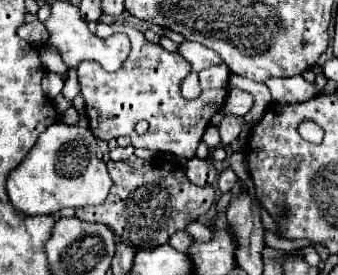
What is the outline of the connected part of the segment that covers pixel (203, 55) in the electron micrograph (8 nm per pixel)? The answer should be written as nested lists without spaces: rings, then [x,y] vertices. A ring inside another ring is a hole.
[[[183,42],[183,44],[179,44],[179,54],[191,62],[191,66],[193,66],[195,72],[223,62],[221,56],[217,56],[217,52],[205,48],[203,44],[195,44],[195,42]]]

